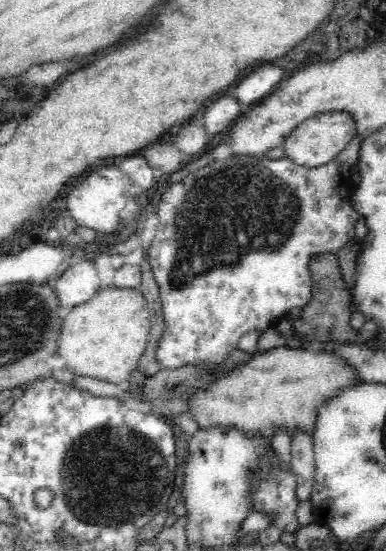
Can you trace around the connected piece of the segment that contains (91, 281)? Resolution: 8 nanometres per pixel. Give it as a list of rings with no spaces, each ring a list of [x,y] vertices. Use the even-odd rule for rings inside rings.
[[[88,259],[67,268],[52,281],[59,303],[67,310],[88,302],[104,286],[95,263]]]

